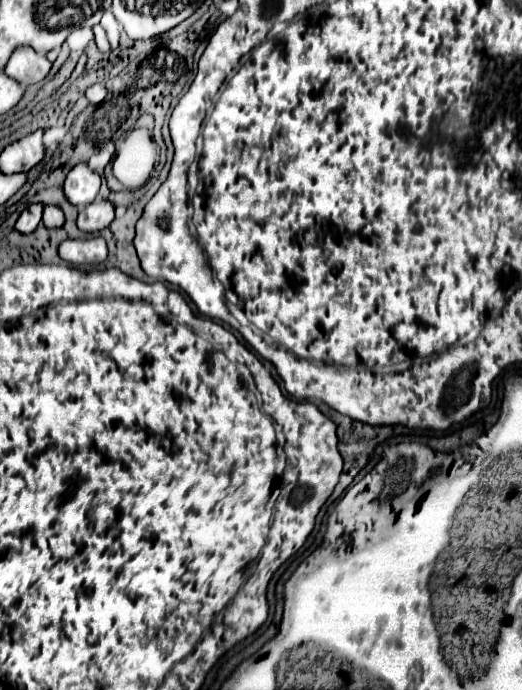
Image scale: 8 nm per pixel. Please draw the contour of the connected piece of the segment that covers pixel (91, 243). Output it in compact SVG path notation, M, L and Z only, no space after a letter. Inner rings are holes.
M102 237L66 239L58 247L58 255L72 265L86 265L86 263L104 261L108 255L108 249L106 249L106 241Z

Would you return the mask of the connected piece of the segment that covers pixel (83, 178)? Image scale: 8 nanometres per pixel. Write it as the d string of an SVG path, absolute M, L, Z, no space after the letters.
M78 163L70 169L64 181L64 193L68 201L76 207L84 207L96 199L100 189L100 175L88 167L88 163Z

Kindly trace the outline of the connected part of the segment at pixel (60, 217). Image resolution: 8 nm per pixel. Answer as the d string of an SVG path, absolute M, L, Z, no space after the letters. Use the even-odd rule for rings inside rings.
M44 205L44 217L42 223L46 227L60 227L60 223L64 223L64 213L58 205Z

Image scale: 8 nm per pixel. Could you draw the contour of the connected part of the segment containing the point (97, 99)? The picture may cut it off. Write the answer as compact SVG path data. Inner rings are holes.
M96 83L96 85L92 85L92 87L86 89L86 99L88 99L88 103L92 103L92 105L102 103L104 97L106 97L106 87L104 87L102 83Z

